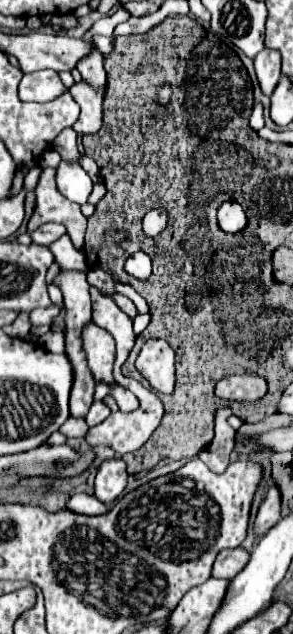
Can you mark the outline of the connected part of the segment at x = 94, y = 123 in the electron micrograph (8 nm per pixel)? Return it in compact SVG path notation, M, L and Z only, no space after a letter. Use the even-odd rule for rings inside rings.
M80 116L74 124L76 132L98 132L102 126L102 116Z

